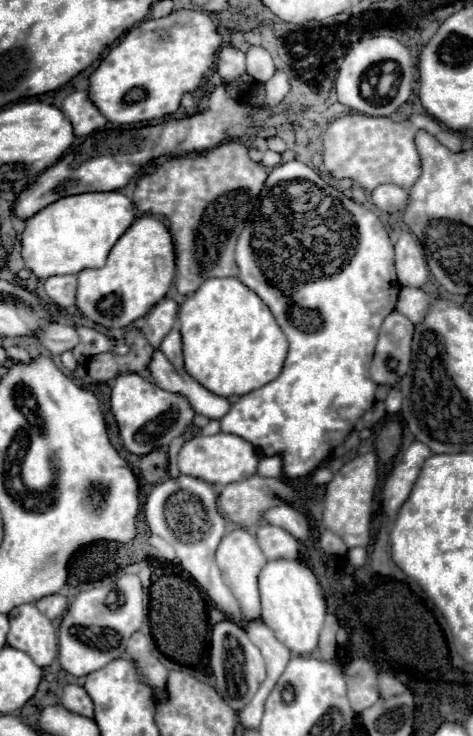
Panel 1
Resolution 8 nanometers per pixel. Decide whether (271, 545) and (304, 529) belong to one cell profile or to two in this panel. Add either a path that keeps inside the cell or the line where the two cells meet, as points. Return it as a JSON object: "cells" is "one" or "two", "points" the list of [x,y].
{"cells":"two","points":[[264,522],[273,524],[278,528],[283,528],[302,544]]}

